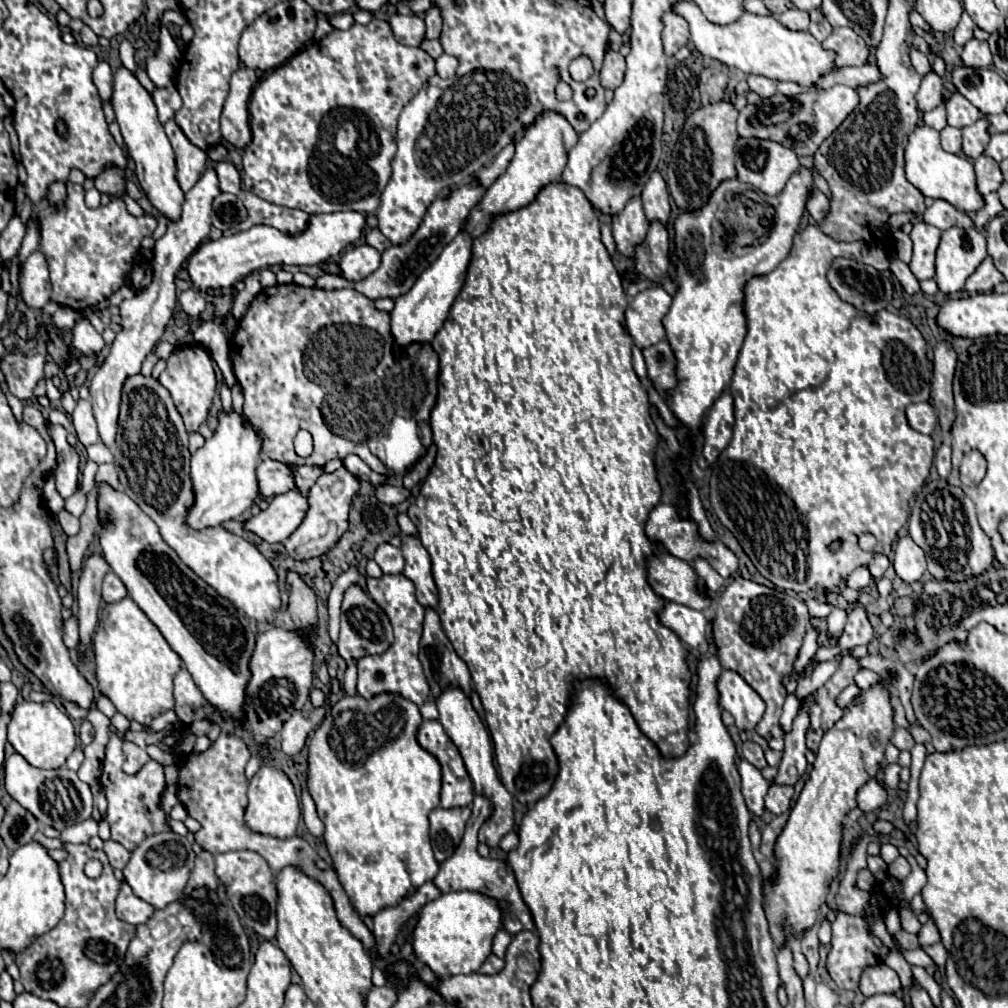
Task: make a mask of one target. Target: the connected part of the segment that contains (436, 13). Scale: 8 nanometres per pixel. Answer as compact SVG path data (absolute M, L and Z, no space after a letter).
M436 4L430 6L430 10L424 16L426 22L426 38L438 38L442 32L442 14Z

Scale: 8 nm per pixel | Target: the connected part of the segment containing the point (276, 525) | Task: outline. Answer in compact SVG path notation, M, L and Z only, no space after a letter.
M296 490L274 496L270 506L256 516L244 520L244 530L256 534L264 542L282 542L286 540L302 522L308 502Z

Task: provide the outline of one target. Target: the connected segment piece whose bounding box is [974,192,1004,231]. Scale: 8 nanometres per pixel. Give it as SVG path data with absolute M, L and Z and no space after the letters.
M992 192L983 197L985 205L978 211L974 218L975 226L978 230L983 230L984 226L997 215L998 212L1002 212L1004 207L1002 206L997 192Z

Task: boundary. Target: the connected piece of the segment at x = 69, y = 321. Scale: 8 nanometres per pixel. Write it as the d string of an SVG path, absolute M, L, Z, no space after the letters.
M60 306L56 310L56 314L52 316L52 326L54 330L66 330L66 328L72 328L74 326L74 320L76 320L76 312L68 306Z

